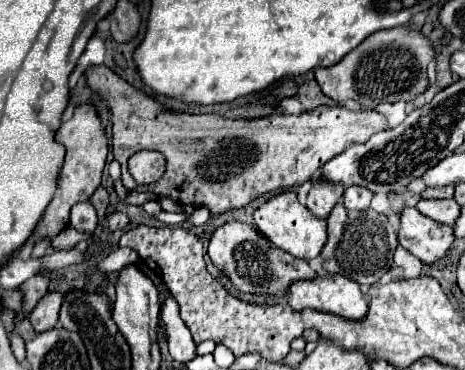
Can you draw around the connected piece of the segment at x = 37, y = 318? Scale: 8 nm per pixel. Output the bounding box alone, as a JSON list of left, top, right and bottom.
[30,292,64,332]

